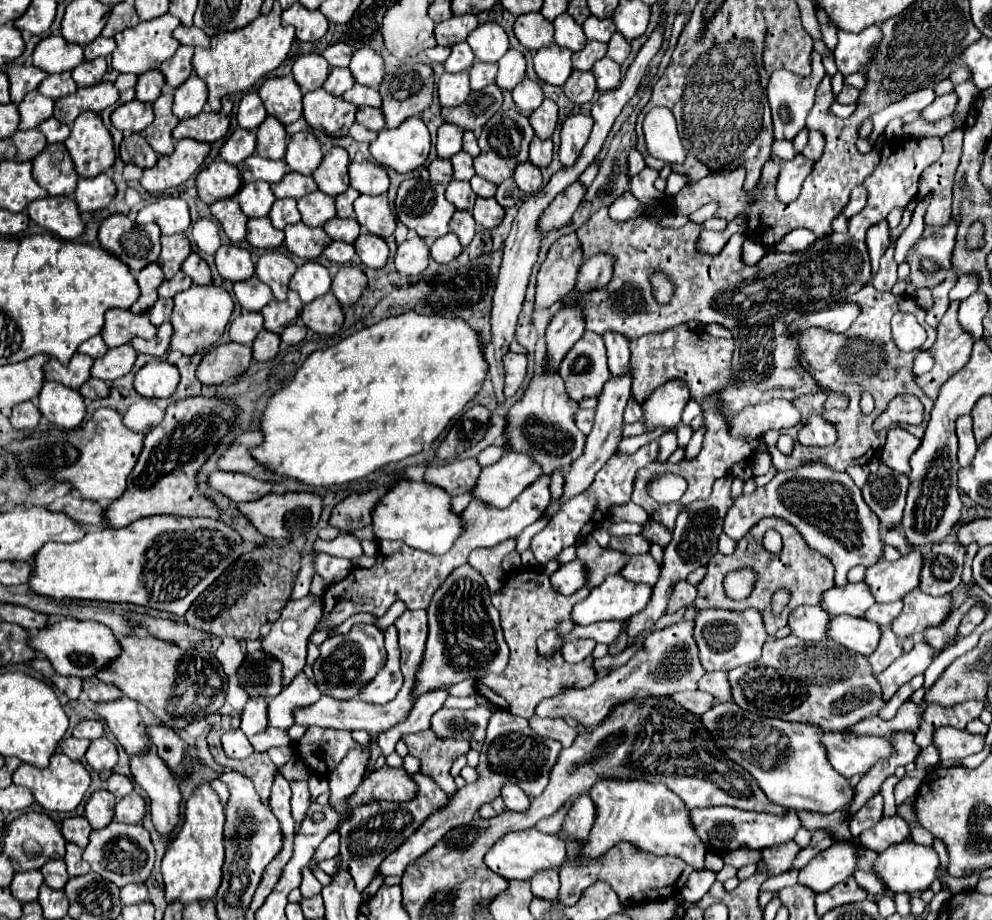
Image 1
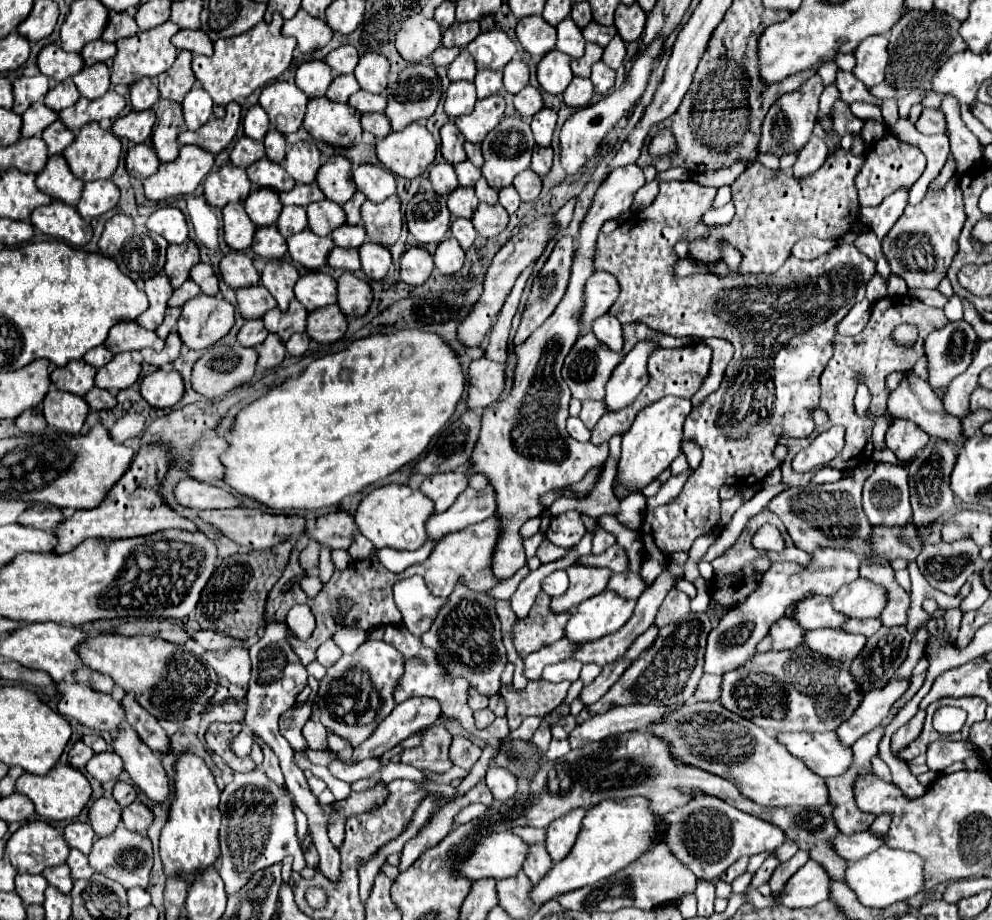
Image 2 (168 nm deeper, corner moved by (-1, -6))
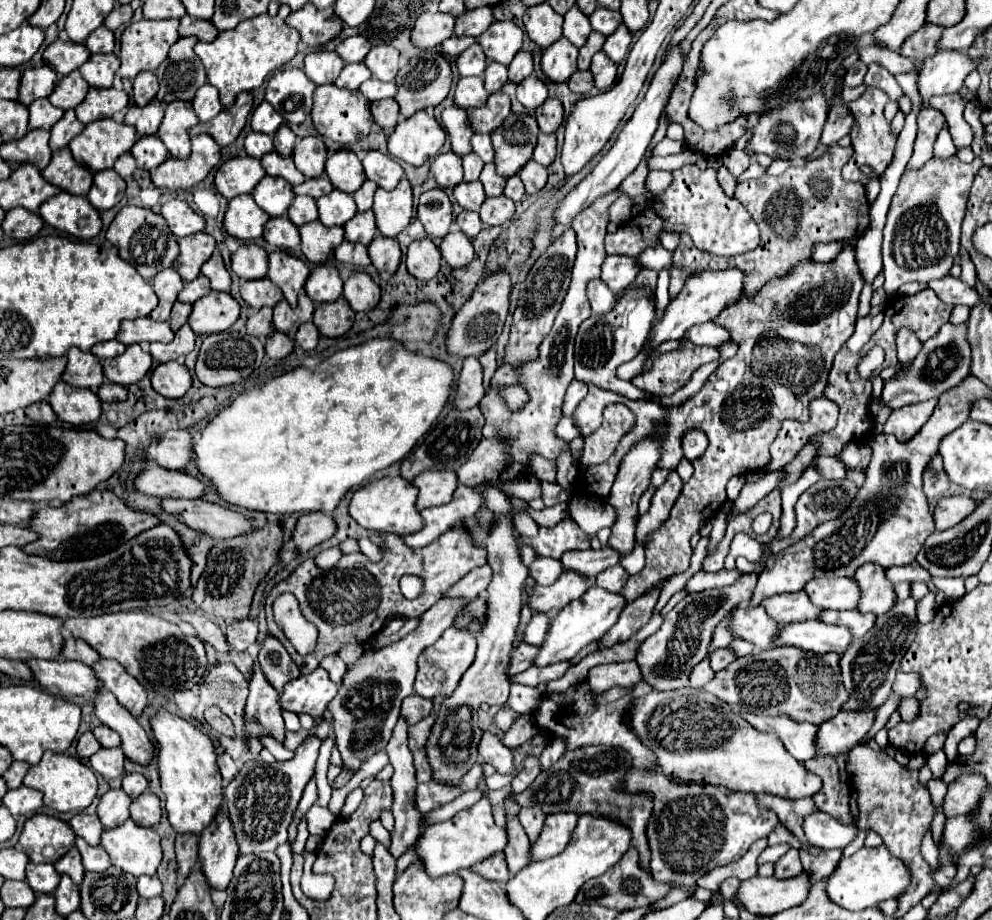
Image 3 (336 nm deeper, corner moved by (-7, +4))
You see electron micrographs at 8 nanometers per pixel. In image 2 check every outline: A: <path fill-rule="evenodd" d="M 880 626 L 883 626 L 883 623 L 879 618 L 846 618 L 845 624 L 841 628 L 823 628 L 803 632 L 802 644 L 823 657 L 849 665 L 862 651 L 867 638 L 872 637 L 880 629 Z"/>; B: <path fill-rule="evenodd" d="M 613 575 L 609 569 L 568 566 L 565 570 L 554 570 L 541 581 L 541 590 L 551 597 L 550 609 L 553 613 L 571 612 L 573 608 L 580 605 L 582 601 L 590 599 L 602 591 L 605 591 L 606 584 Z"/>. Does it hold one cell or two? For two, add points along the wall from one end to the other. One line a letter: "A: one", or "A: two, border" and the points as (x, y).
A: two, border (841, 627), (847, 632), (867, 637)
B: two, border (565, 569), (568, 586), (564, 592), (551, 598)

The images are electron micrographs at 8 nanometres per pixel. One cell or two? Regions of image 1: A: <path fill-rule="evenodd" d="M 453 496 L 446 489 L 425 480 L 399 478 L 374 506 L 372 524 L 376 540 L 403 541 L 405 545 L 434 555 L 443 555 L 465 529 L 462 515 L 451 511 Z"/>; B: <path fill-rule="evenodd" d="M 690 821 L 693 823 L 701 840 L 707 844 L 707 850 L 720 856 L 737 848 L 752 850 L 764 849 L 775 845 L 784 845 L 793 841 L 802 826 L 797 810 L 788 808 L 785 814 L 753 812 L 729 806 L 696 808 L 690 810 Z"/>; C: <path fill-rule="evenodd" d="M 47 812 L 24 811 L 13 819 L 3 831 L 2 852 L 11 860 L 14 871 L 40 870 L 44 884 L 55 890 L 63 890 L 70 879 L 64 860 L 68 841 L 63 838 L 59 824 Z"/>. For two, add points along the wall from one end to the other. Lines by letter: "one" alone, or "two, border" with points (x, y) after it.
A: one
B: one
C: two, border (63, 859), (49, 860), (39, 869)

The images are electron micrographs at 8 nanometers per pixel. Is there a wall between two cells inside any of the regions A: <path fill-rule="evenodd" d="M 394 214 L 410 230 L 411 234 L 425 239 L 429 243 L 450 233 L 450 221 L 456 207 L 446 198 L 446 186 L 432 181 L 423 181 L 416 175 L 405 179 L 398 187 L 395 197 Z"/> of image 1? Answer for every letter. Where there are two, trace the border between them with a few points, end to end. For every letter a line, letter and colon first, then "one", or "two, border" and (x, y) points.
A: one

